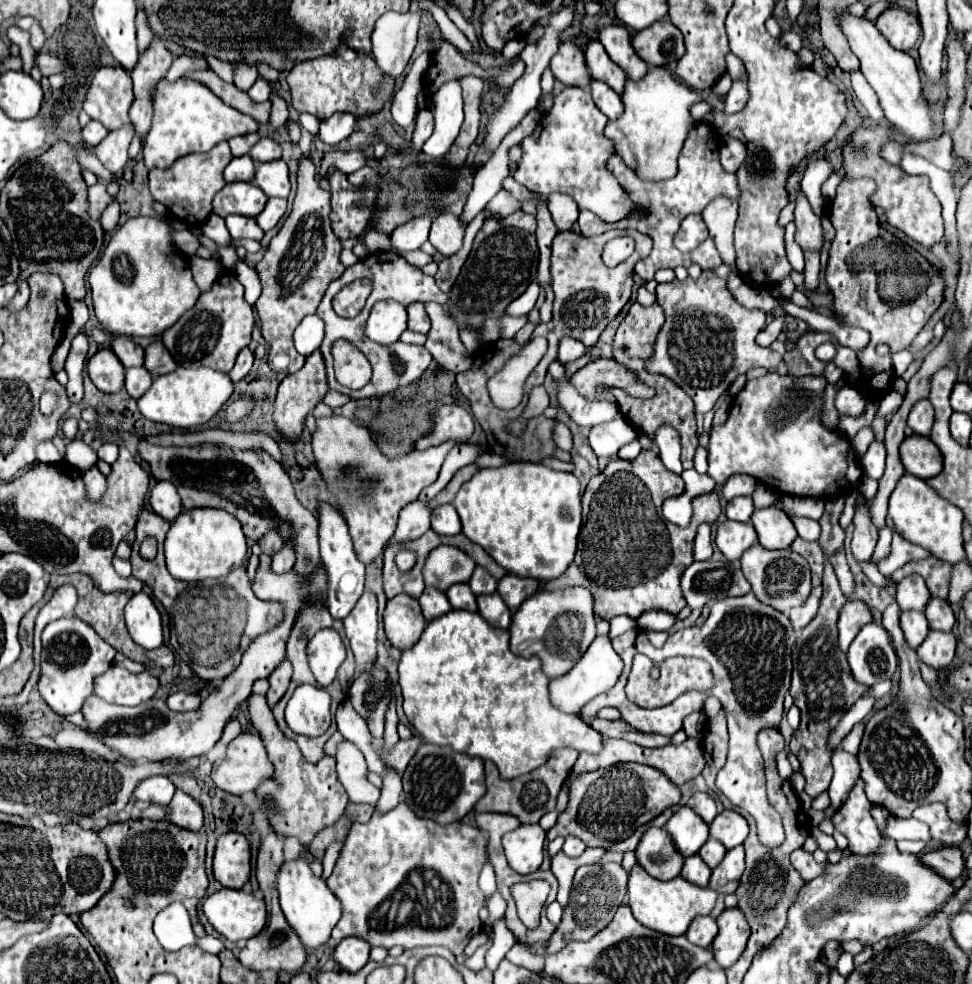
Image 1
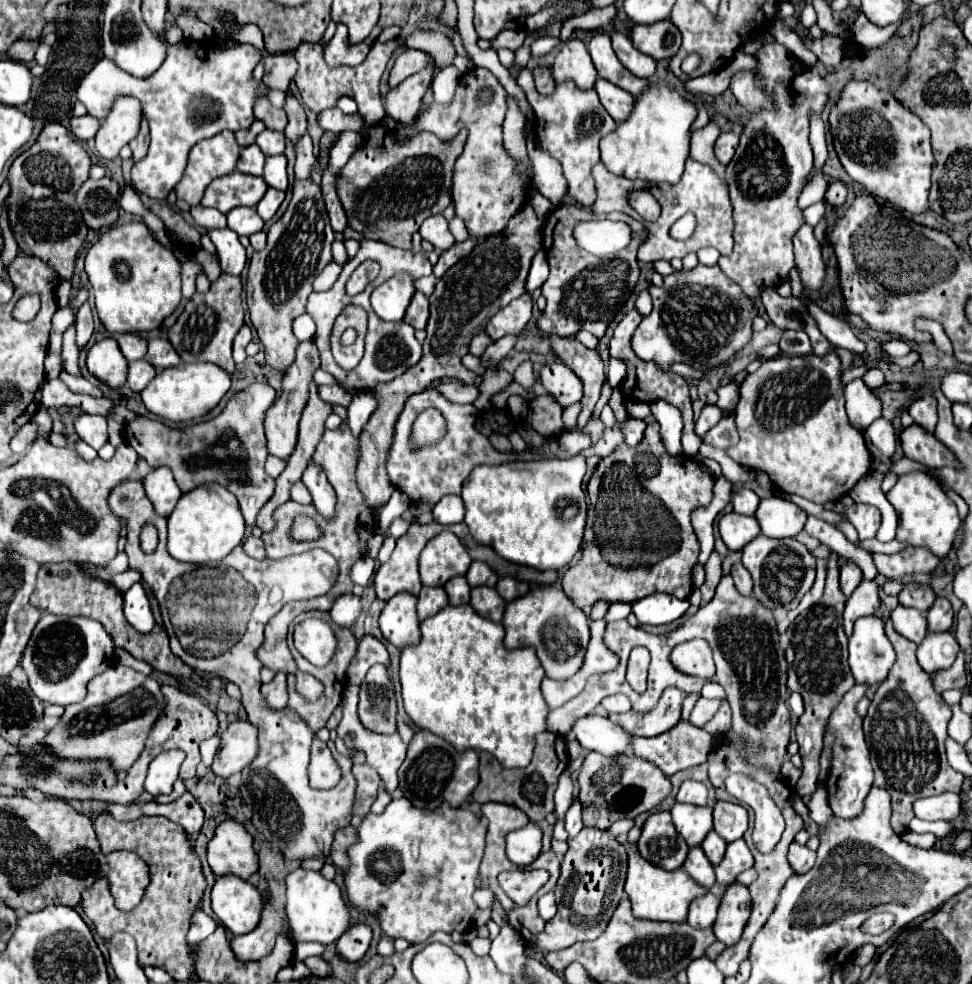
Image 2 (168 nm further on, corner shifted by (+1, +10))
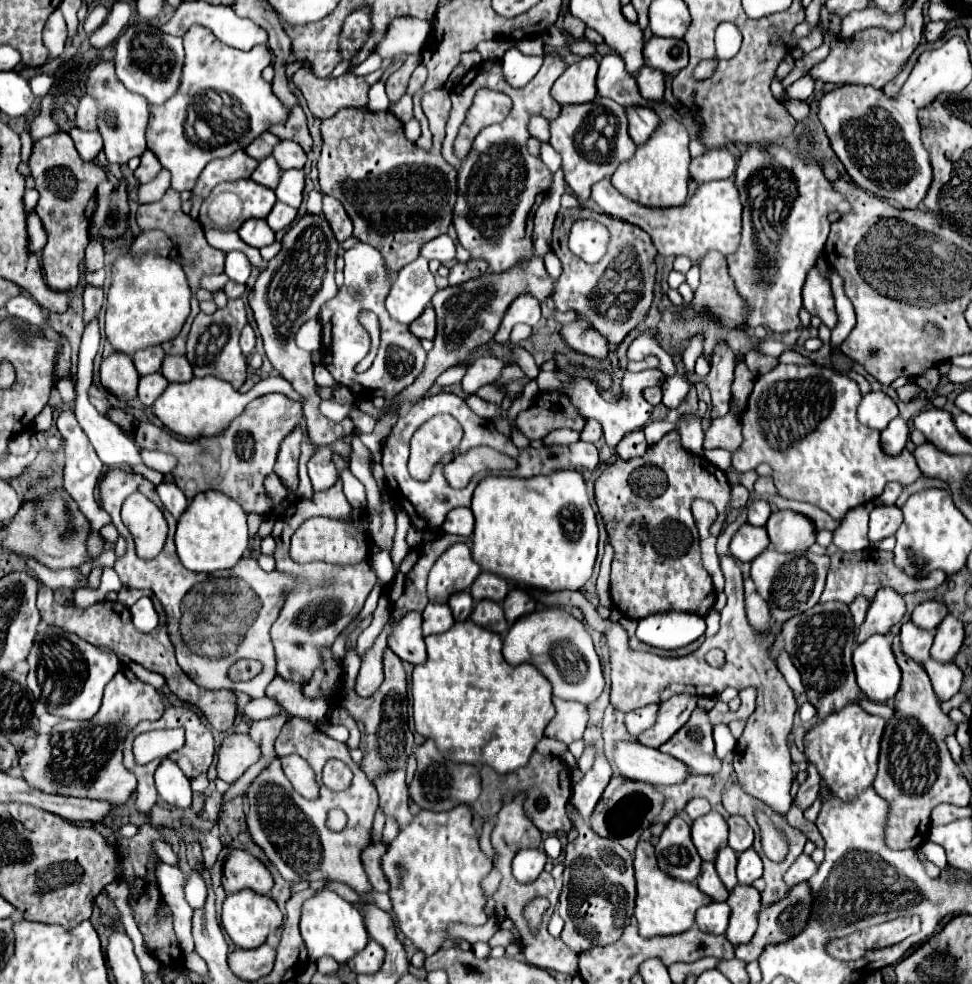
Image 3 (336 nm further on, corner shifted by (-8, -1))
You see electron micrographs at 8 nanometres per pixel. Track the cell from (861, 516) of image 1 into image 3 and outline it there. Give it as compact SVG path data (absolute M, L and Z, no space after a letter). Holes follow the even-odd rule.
M875 506L871 510L871 518L869 518L869 540L871 544L881 542L887 536L893 536L897 532L897 528L903 522L903 514L901 508L897 506Z

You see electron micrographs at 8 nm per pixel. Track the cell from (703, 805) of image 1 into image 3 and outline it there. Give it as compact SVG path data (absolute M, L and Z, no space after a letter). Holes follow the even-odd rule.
M693 798L689 804L687 804L687 814L689 814L689 818L691 820L695 820L695 818L699 818L699 816L703 816L703 814L707 814L709 810L711 810L711 806L709 806L709 802L705 800L705 798Z

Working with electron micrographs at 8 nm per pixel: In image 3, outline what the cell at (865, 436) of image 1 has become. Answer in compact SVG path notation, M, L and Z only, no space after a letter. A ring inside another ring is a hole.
M869 392L859 404L861 424L875 430L883 430L897 414L897 404L885 392Z

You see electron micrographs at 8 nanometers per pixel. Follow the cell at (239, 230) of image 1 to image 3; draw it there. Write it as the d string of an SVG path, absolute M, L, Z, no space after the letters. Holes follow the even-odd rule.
M251 218L251 220L247 220L247 222L239 228L239 236L241 236L241 240L243 240L245 244L255 246L255 248L269 246L269 244L273 244L273 240L275 240L273 230L271 230L269 224L267 224L265 220L261 220L261 218L257 218L257 220Z

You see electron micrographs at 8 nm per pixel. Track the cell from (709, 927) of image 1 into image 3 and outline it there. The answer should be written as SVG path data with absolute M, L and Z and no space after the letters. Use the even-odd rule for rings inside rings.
M711 902L697 910L695 922L701 932L709 934L723 934L729 922L729 906L727 902Z

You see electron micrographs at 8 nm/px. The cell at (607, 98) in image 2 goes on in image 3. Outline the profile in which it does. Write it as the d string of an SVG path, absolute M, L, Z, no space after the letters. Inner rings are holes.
M631 106L627 116L629 116L629 134L637 146L645 144L645 140L649 140L649 136L657 130L661 122L651 108L641 108L641 106L637 108Z

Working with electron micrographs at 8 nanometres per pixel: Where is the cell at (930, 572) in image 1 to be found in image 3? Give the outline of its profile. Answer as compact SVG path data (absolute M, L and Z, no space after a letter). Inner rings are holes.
M865 548L859 552L841 552L837 550L835 554L831 554L831 568L827 574L827 586L821 594L821 602L829 602L829 600L841 600L843 604L851 604L857 596L865 596L867 600L873 600L875 592L879 588L893 588L899 594L907 594L907 592L917 592L917 590L935 590L945 582L945 572L935 570L929 578L923 580L913 580L907 578L895 564L893 564L893 552L883 552L877 548Z

